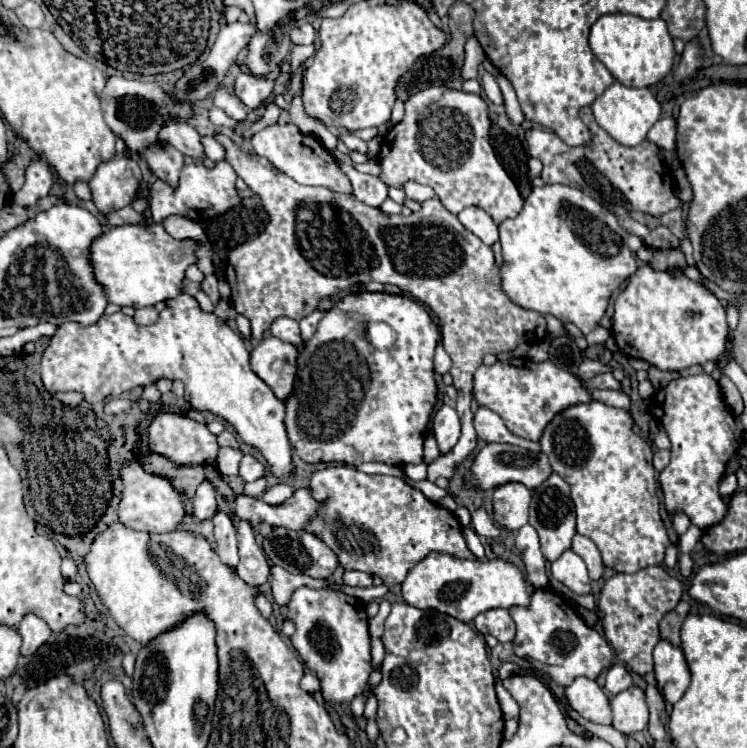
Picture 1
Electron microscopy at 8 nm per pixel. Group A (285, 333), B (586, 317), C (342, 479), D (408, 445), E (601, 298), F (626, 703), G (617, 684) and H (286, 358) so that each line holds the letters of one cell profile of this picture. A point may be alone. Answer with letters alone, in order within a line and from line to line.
A
B E
C
D
F
G
H

